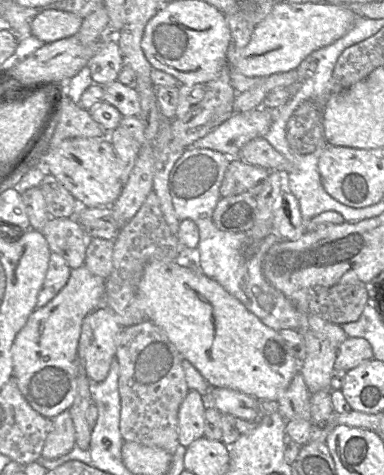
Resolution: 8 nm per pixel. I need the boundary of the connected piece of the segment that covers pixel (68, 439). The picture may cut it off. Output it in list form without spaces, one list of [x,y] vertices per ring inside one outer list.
[[[69,410],[52,419],[52,429],[47,436],[41,457],[57,459],[68,454],[75,445],[75,428]]]

